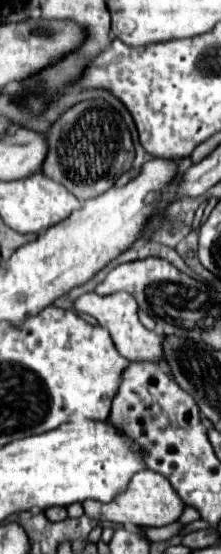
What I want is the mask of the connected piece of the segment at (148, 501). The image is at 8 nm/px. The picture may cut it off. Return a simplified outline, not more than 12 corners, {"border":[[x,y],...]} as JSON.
{"border":[[143,470],[85,514],[123,526],[167,526],[185,504],[163,474]]}

